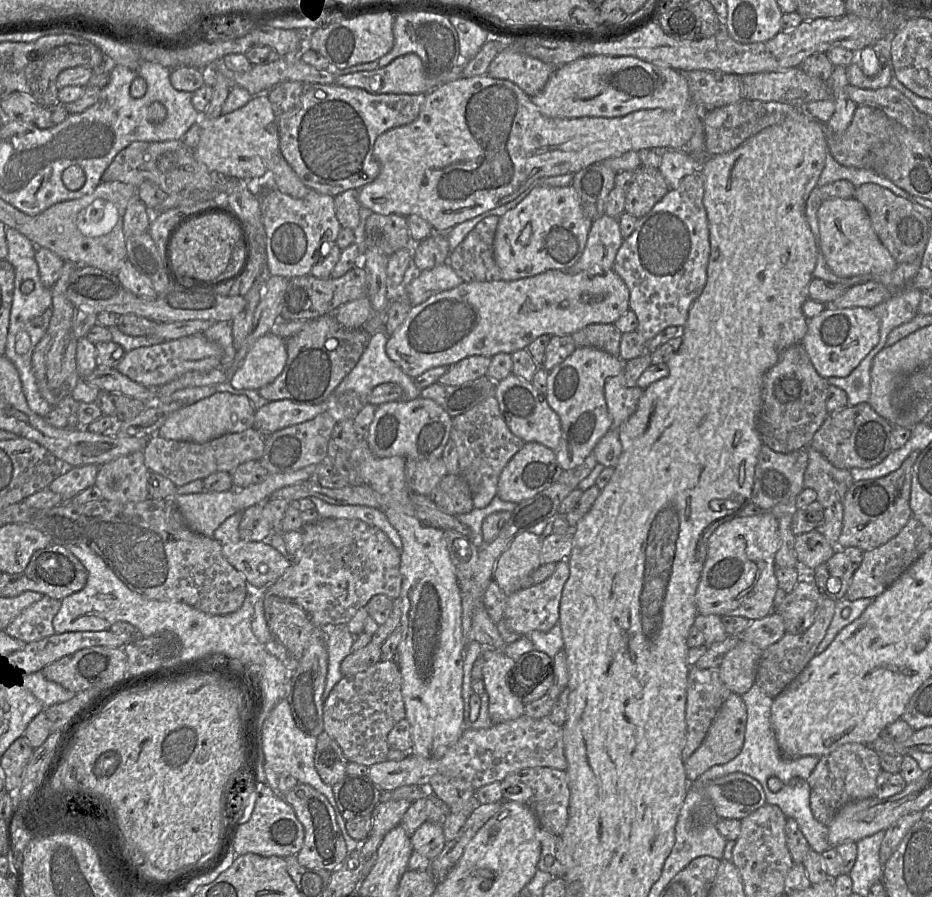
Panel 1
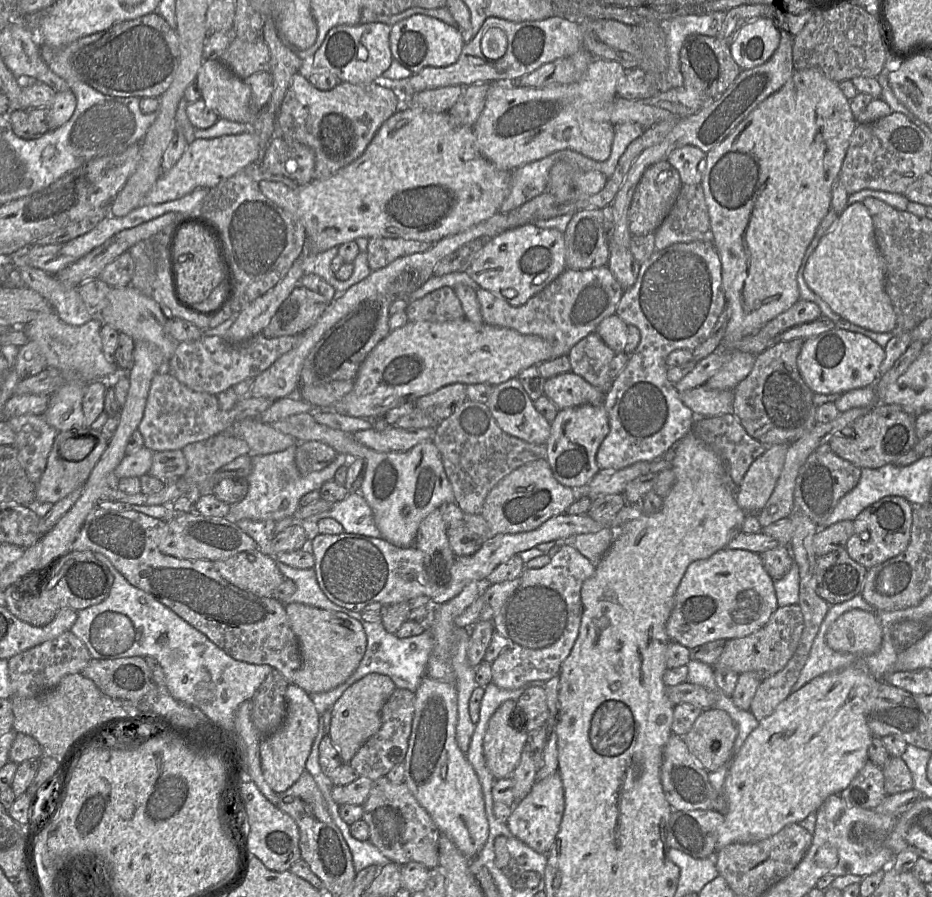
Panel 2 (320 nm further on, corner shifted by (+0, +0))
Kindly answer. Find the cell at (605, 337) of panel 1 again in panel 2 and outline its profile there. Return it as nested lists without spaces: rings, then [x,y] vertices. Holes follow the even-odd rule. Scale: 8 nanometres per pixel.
[[[595,332],[581,339],[567,354],[571,371],[605,394],[614,380],[609,374],[609,365],[615,355]]]

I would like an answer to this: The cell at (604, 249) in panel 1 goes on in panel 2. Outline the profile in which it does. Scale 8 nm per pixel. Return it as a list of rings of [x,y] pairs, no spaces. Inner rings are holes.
[[[606,265],[585,270],[565,269],[521,306],[510,305],[481,287],[475,292],[484,323],[510,328],[525,335],[537,335],[552,346],[552,358],[555,358],[567,355],[576,343],[595,332],[604,318],[615,314],[624,290]]]

